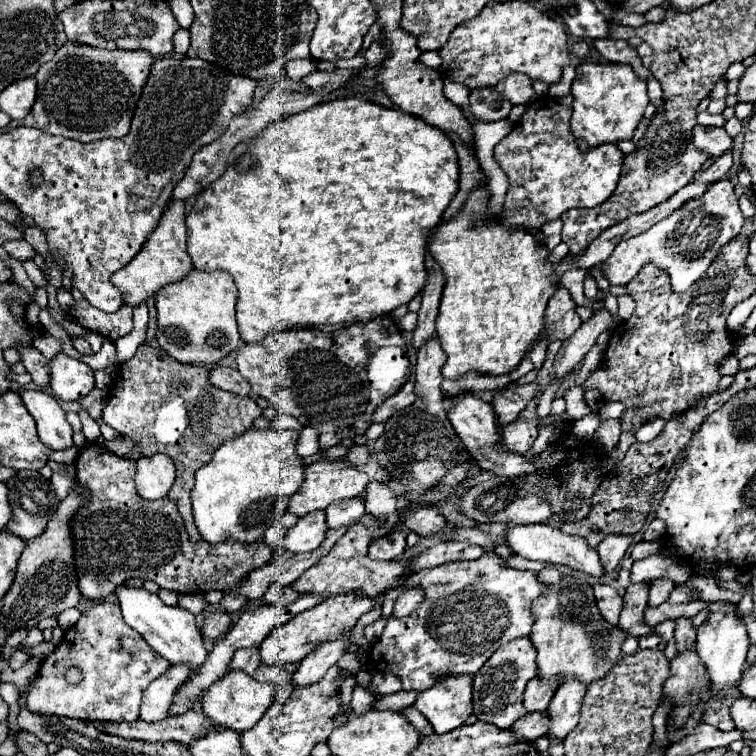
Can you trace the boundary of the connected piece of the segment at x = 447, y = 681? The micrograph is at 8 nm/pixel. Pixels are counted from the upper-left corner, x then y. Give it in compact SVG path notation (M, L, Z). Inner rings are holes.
M470 674L440 676L434 688L416 696L414 708L424 714L438 734L460 728L472 714L472 680Z

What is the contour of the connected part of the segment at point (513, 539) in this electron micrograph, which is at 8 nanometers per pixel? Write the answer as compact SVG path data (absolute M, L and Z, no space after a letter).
M518 524L518 526L510 526L508 528L508 546L512 548L514 554L520 554L524 558L530 560L538 560L538 562L548 562L548 564L562 564L568 566L572 570L584 572L588 576L594 578L602 578L604 576L604 566L598 558L596 548L592 548L590 544L586 544L586 540L578 538L578 536L568 536L564 532L560 532L560 528L554 528L550 524Z

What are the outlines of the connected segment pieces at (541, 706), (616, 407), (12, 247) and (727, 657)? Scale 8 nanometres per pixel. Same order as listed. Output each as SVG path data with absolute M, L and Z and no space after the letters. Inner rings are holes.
M532 678L528 682L526 696L524 696L526 710L528 712L544 712L556 690L558 690L558 684L542 684L542 680Z
M614 402L614 404L604 404L600 408L600 420L610 420L610 418L620 418L624 412L624 404L622 402Z
M10 240L10 242L4 244L4 250L6 250L12 258L16 258L16 260L20 260L20 262L32 260L32 258L36 256L36 250L34 250L26 240Z
M712 612L706 622L700 624L698 628L698 656L704 660L708 674L714 684L714 696L720 694L722 688L728 684L738 684L742 676L742 668L746 662L746 652L750 646L750 636L746 632L746 624L738 612Z

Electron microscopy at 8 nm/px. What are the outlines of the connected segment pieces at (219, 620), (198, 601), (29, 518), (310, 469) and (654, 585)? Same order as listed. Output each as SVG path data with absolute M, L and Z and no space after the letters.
M214 612L210 616L206 616L202 634L210 640L218 640L222 634L226 634L232 626L232 616L228 612Z
M178 594L178 606L190 611L194 616L208 608L208 602L202 594Z
M20 470L14 478L10 478L6 482L6 486L10 488L10 506L12 506L12 520L8 522L8 532L12 532L14 536L26 540L32 540L36 536L42 534L42 530L46 530L46 524L50 520L50 516L54 516L56 508L58 508L58 500L54 496L54 490L50 486L48 480L44 480L40 476L40 472L34 470Z
M316 462L306 466L304 470L304 482L298 488L298 492L290 498L290 512L296 516L304 516L314 510L324 510L332 500L342 500L342 498L356 498L360 496L368 486L368 476L354 468L348 462Z
M656 578L650 582L650 596L648 596L648 606L660 606L666 602L674 590L674 582L670 578Z

